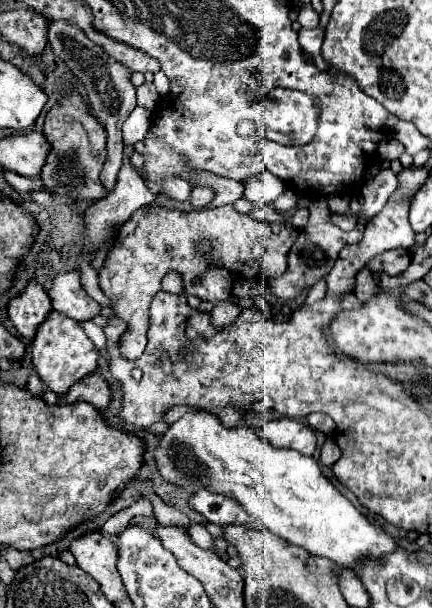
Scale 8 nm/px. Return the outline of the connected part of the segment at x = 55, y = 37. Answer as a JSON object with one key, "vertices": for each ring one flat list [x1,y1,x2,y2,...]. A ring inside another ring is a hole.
{"vertices":[[56,20,50,22,48,28,48,42,54,50,54,54,58,58,62,58,68,68,72,70,72,74,84,84,86,92,88,92,88,100,92,106,92,112,96,116,96,120,100,120,108,132,108,142,106,142,106,162,102,166,102,186,112,192,118,172,122,168,122,154,124,154,124,144,122,144,122,124,128,118,128,114,136,108,136,88,130,82,132,70,124,64,118,64,118,60,114,60,112,56,108,56,102,48,98,48,94,42,90,42,86,38,86,34,80,28,74,28,70,24,66,24,64,20]]}

